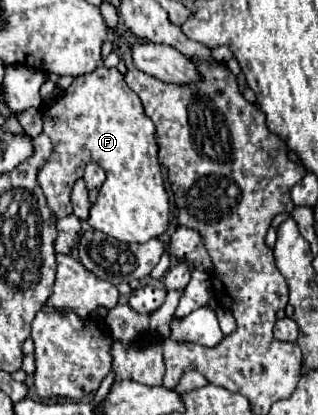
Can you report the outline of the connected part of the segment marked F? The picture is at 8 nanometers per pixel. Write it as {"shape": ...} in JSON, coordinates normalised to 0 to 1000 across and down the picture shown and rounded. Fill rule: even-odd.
{"shape":[[[311,161],[292,176],[230,190],[198,234],[167,253],[148,253],[129,277],[135,320],[160,330],[173,369],[154,393],[142,393],[148,422],[135,422],[129,407],[116,431],[148,470],[154,504],[179,523],[230,513],[217,484],[223,451],[267,402],[198,402],[198,431],[186,431],[179,407],[192,407],[192,388],[217,388],[217,373],[255,373],[255,388],[311,393],[336,422],[274,528],[299,557],[324,557],[393,586],[462,586],[519,561],[531,542],[531,484],[494,388],[487,301],[456,282],[437,234],[399,210],[368,166]]]}

